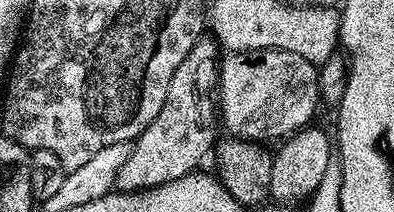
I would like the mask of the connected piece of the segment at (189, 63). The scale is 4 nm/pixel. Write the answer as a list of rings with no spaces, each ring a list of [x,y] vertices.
[[[204,36],[196,41],[190,48],[188,55],[174,68],[174,76],[170,76],[170,88],[166,88],[166,100],[154,116],[154,120],[147,126],[139,136],[131,143],[126,162],[122,168],[118,168],[115,189],[120,192],[135,192],[138,190],[149,190],[155,186],[161,186],[167,182],[178,180],[182,176],[193,173],[196,166],[204,157],[211,155],[214,150],[214,137],[210,131],[204,127],[204,114],[200,111],[200,94],[196,91],[196,81],[200,78],[200,66],[208,66],[215,56],[218,46],[211,37]]]

